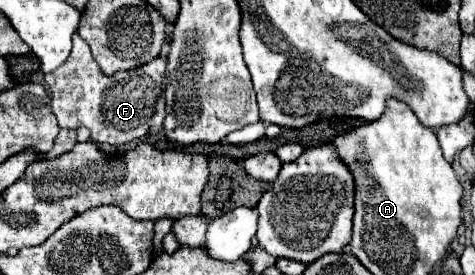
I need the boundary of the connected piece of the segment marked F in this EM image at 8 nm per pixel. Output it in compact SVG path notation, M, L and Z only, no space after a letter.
M75 32L69 60L51 74L45 82L51 88L51 108L61 128L77 130L81 126L91 130L95 144L119 146L133 140L143 140L147 134L157 134L165 118L165 66L167 56L159 54L149 64L133 70L121 70L105 76L91 56L87 42Z

